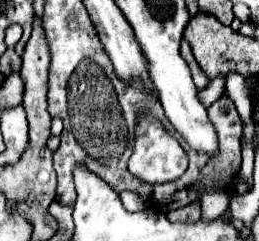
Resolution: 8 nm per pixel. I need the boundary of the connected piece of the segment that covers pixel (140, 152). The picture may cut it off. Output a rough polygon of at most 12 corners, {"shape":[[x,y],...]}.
{"shape":[[142,117],[128,171],[160,185],[176,181],[188,155],[164,127]]}

